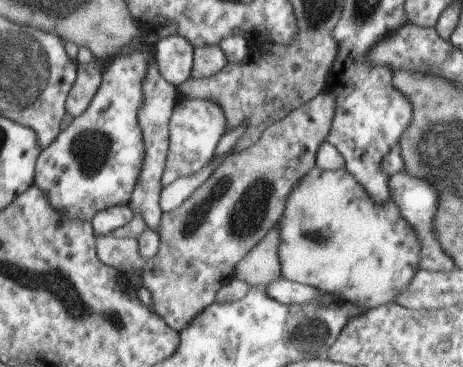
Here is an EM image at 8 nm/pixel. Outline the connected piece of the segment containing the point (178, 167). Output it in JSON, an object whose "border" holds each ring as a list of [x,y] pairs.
{"border":[[[178,96],[170,120],[170,150],[167,151],[166,170],[163,171],[163,187],[182,176],[192,176],[200,172],[214,158],[216,146],[226,132],[226,113],[217,101]]]}

